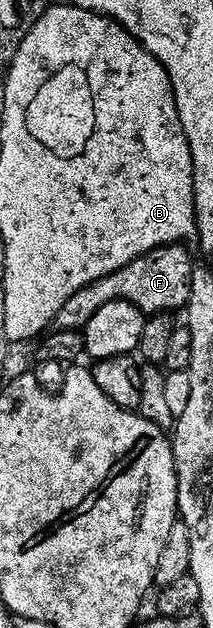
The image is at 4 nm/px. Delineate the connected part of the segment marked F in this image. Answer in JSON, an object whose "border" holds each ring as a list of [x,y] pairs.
{"border":[[[182,243],[161,245],[124,263],[124,267],[80,287],[80,291],[68,295],[64,307],[56,311],[53,328],[81,330],[82,326],[88,323],[88,319],[92,319],[92,315],[96,315],[96,311],[109,301],[127,301],[147,315],[181,310],[190,298],[190,290],[196,281],[194,257],[186,248]]]}

